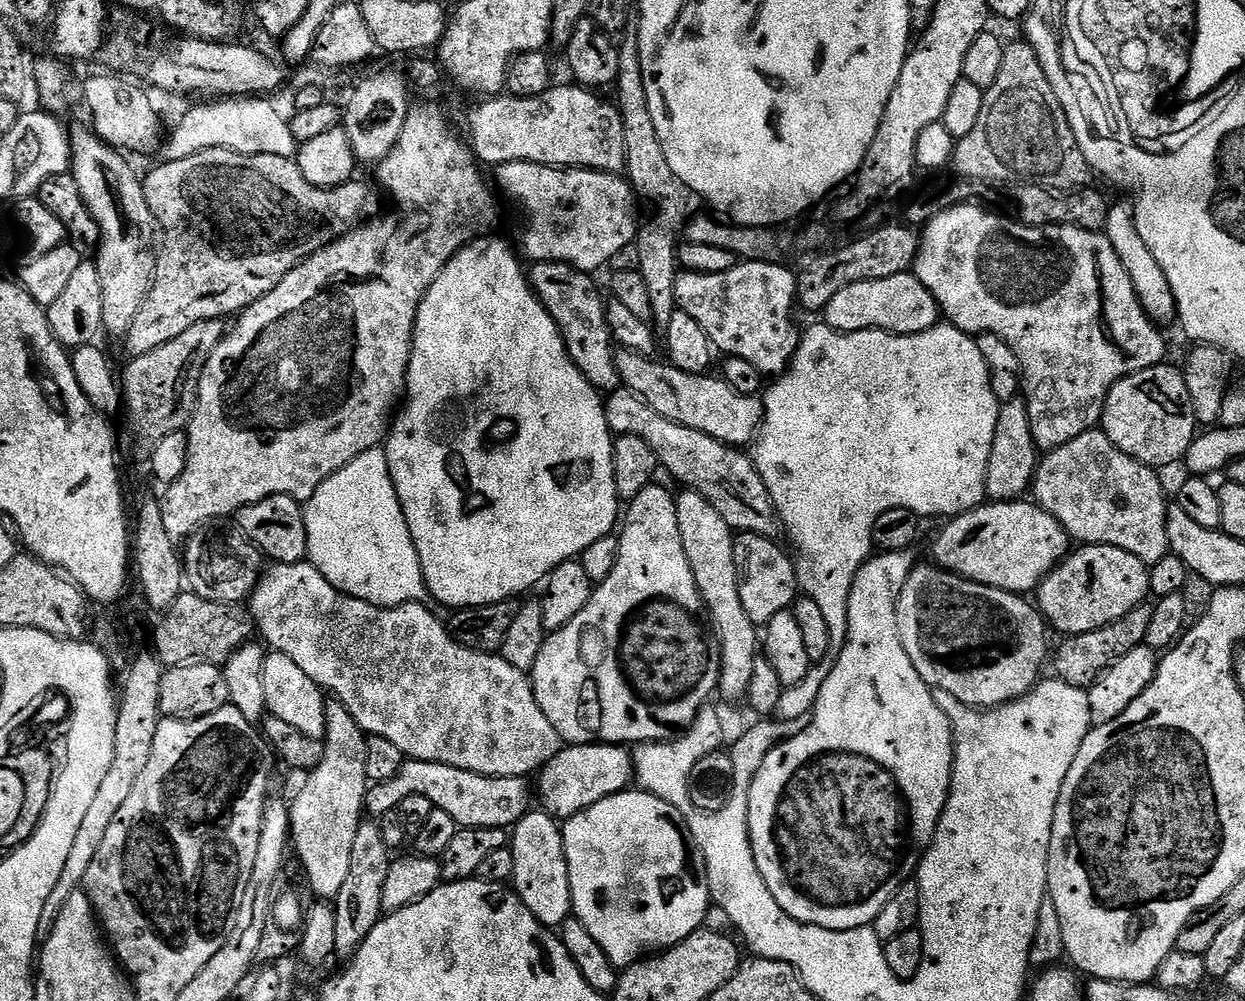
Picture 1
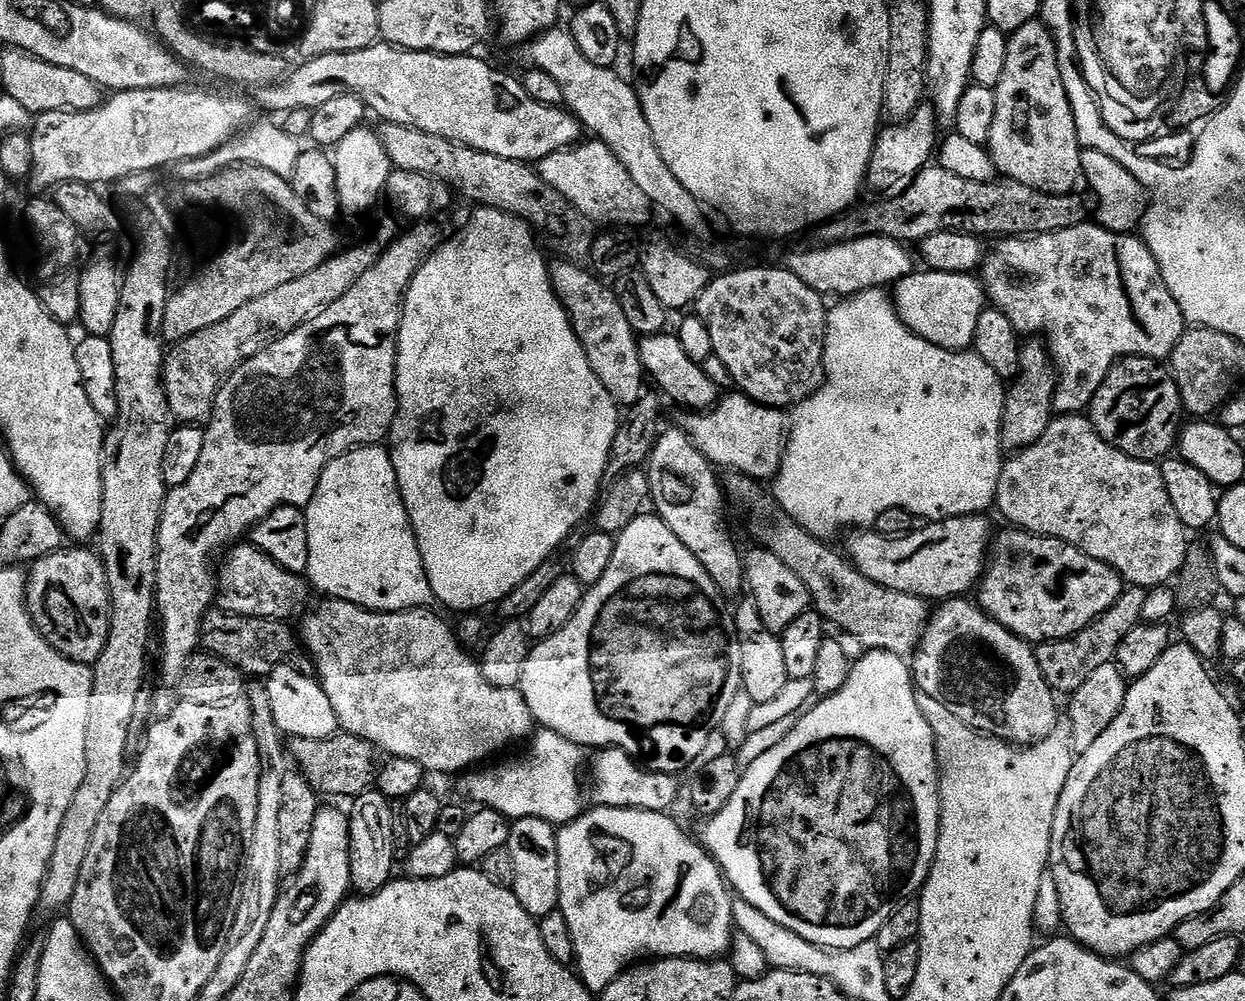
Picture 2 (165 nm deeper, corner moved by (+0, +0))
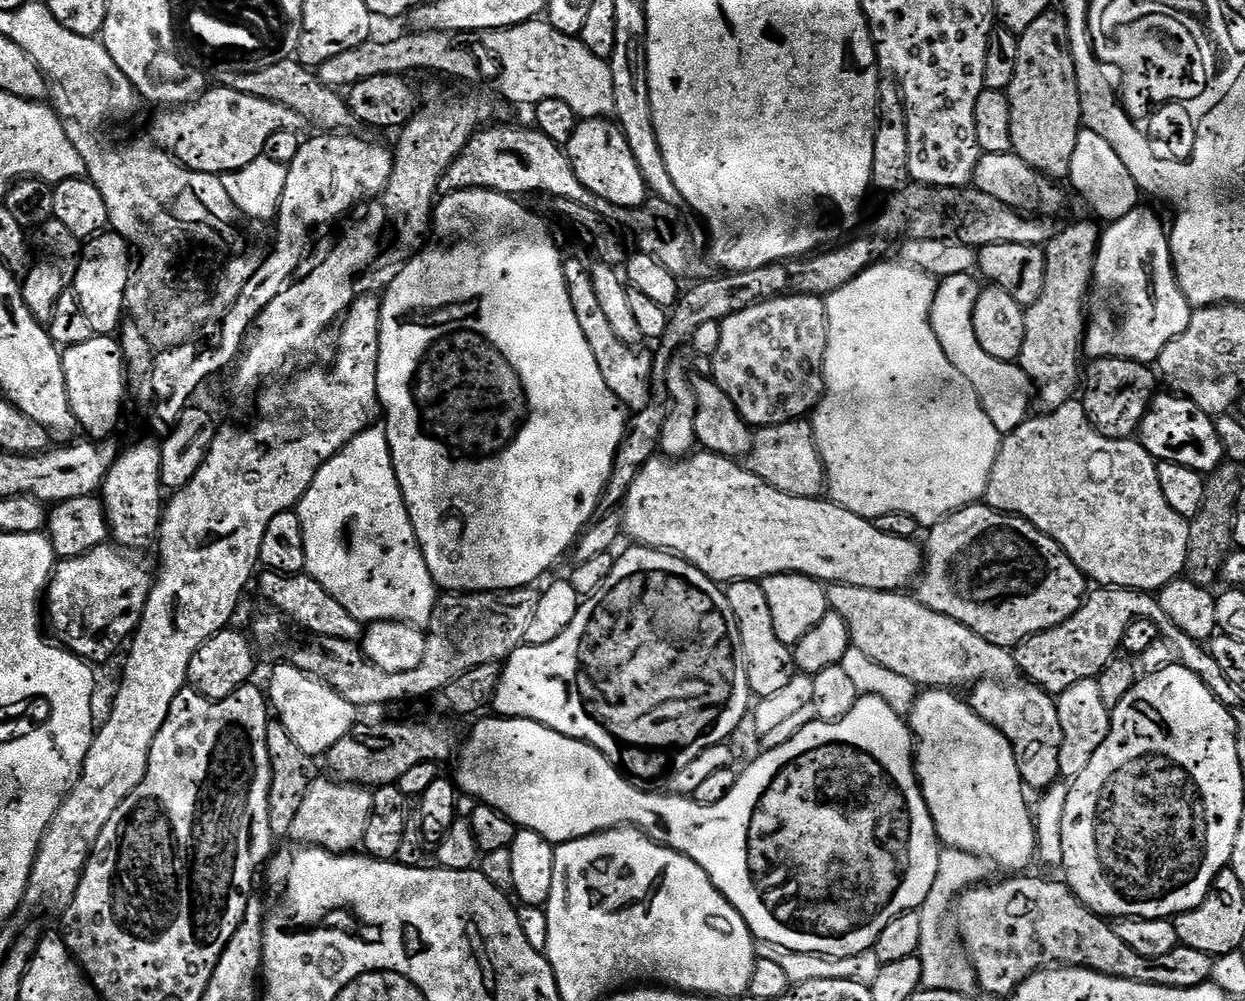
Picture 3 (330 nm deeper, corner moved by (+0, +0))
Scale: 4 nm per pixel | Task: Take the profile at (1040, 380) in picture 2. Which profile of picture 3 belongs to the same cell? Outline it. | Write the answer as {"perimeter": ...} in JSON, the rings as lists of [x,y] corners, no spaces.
{"perimeter":[[[1091,219],[1081,224],[1068,224],[1059,229],[1044,250],[1044,286],[1037,300],[1024,309],[1026,338],[1022,338],[1019,366],[1032,379],[1035,399],[1044,412],[1058,410],[1077,395],[1082,384],[1082,353],[1084,350],[1084,299],[1096,275],[1096,251],[1102,228]]]}

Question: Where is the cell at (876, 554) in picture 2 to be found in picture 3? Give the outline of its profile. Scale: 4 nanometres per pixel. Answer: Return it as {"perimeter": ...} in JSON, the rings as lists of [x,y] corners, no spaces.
{"perimeter":[[[703,450],[693,451],[691,456],[683,458],[665,458],[657,454],[652,457],[646,466],[634,478],[634,486],[626,494],[622,505],[622,532],[625,537],[629,536],[631,543],[645,548],[658,548],[662,552],[671,552],[674,556],[681,556],[686,562],[690,562],[706,578],[715,580],[721,586],[733,584],[735,580],[759,580],[764,581],[767,576],[774,574],[802,574],[815,580],[830,584],[849,584],[850,586],[862,586],[866,590],[878,590],[879,592],[898,592],[907,589],[907,584],[911,585],[919,577],[924,566],[925,549],[916,545],[915,539],[894,538],[890,534],[882,534],[876,529],[873,521],[862,518],[858,514],[850,514],[842,506],[838,506],[830,498],[794,498],[782,490],[774,490],[762,478],[758,478],[749,472],[743,463],[727,456],[719,456],[716,452],[706,452]]]}

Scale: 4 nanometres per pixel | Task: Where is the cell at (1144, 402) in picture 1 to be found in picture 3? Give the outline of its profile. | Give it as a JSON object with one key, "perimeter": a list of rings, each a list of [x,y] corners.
{"perimeter":[[[1109,358],[1106,360],[1092,360],[1089,365],[1089,368],[1087,365],[1082,376],[1082,403],[1090,422],[1106,438],[1127,440],[1135,437],[1139,433],[1142,418],[1148,413],[1148,408],[1152,405],[1153,396],[1157,395],[1157,373],[1149,365],[1139,364],[1136,360],[1114,360]]]}

